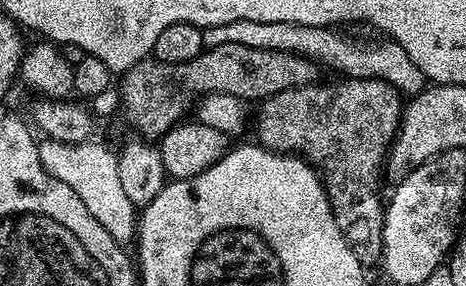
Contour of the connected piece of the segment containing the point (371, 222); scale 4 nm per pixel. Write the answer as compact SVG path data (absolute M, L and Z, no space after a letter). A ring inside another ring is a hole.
M350 78L340 79L340 84L322 84L316 82L313 84L306 84L303 88L290 88L284 92L278 92L272 96L267 97L258 105L259 113L254 113L253 116L253 132L255 128L254 139L258 141L262 147L269 149L271 152L282 152L284 154L294 154L303 157L316 172L319 173L324 188L328 184L339 184L339 192L335 192L335 196L327 196L331 203L333 214L337 218L337 226L341 226L341 230L345 234L345 238L351 244L351 248L357 254L357 258L365 266L371 266L371 263L380 259L383 251L383 214L385 211L384 201L379 201L379 176L381 180L381 173L385 168L385 161L387 152L391 148L391 142L395 138L395 131L399 128L399 119L403 116L403 105L405 103L404 97L393 86L389 86L380 80L353 80Z

